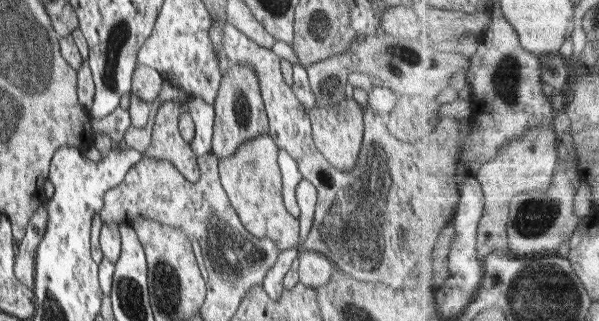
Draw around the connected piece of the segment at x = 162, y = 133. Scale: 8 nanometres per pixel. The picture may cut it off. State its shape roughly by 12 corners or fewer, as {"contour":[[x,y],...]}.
{"contour":[[164,101],[145,158],[165,159],[190,182],[201,175],[190,142],[179,133],[188,105]]}

